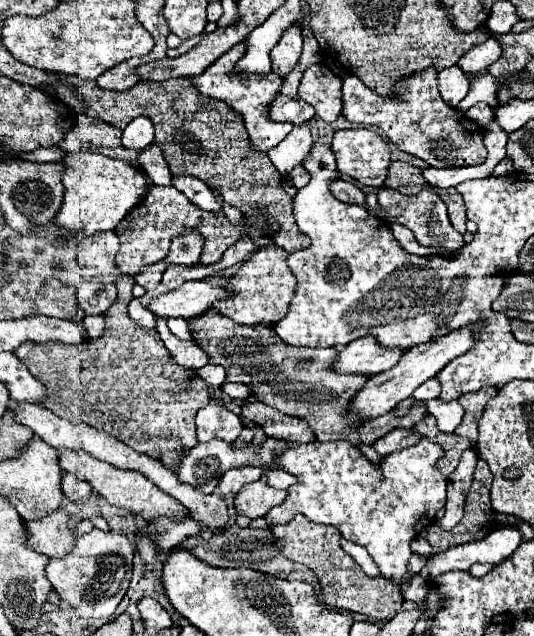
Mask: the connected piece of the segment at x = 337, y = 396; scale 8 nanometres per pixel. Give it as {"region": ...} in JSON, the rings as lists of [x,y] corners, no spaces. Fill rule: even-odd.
{"region":[[[214,308],[190,318],[188,330],[192,334],[192,340],[206,352],[208,362],[224,366],[226,382],[246,384],[246,386],[250,386],[252,394],[260,402],[264,402],[284,414],[304,420],[314,430],[314,434],[320,442],[342,440],[342,424],[346,424],[346,408],[348,408],[350,400],[358,394],[358,390],[364,386],[366,378],[362,378],[362,374],[350,374],[350,376],[334,374],[334,370],[330,370],[330,362],[334,360],[336,348],[320,348],[318,350],[318,348],[290,346],[274,332],[272,326],[268,326],[268,324],[254,324],[254,326],[238,324]]]}

